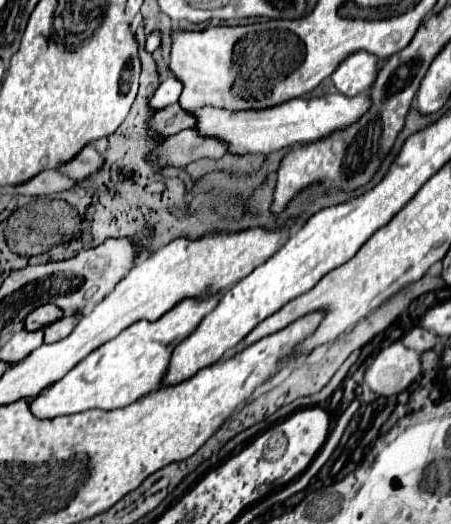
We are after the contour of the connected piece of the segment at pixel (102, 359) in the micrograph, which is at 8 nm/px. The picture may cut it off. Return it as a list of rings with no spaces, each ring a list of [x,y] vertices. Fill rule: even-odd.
[[[219,295],[211,299],[185,299],[177,307],[173,307],[159,321],[137,321],[125,331],[121,331],[115,339],[101,345],[89,357],[85,357],[77,367],[73,367],[61,381],[57,381],[49,391],[41,393],[29,403],[29,411],[37,419],[53,419],[55,415],[75,415],[89,409],[111,411],[117,407],[127,407],[129,403],[141,399],[149,391],[155,391],[169,367],[171,353],[177,343],[189,337],[201,319],[217,305]]]

